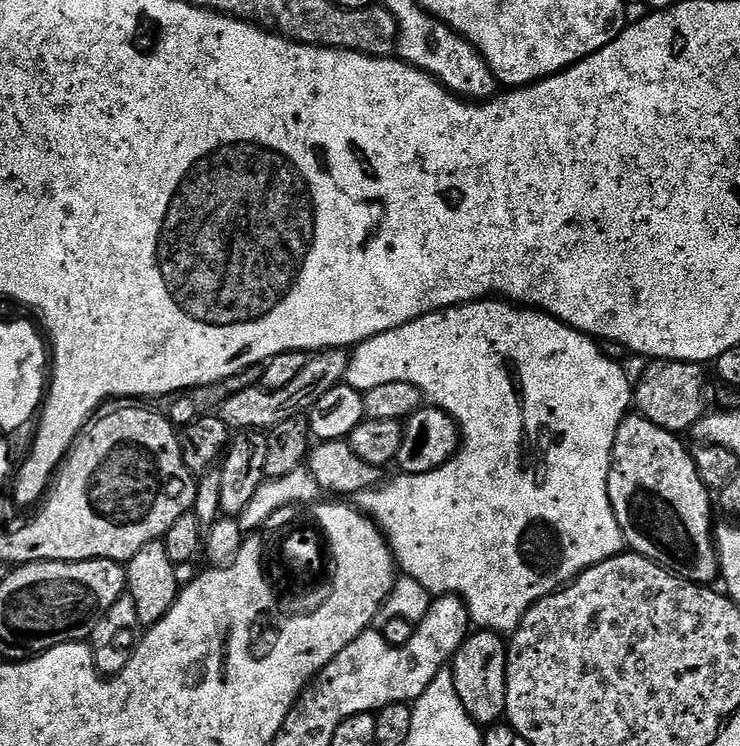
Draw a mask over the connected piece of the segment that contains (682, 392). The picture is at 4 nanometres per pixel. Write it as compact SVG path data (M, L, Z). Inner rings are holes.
M657 360L649 363L649 368L645 370L644 377L634 388L634 404L638 409L639 415L645 416L650 422L654 422L667 432L684 434L684 431L695 429L706 414L704 408L704 371L705 369L698 364L687 364L684 360Z

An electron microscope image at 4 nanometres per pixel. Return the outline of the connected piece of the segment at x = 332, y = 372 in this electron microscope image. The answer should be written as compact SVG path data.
M324 350L313 355L307 361L305 368L297 374L288 384L280 389L270 389L267 386L257 386L238 390L226 402L222 402L218 409L218 417L229 430L271 430L276 424L297 415L296 407L300 400L307 401L309 397L321 396L326 390L330 390L338 383L338 368L336 372L337 353L332 350Z

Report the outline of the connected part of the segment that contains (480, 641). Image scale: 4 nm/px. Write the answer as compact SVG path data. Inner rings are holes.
M476 630L464 639L464 644L450 661L458 698L470 718L481 726L491 726L505 715L508 689L508 649L503 635Z

